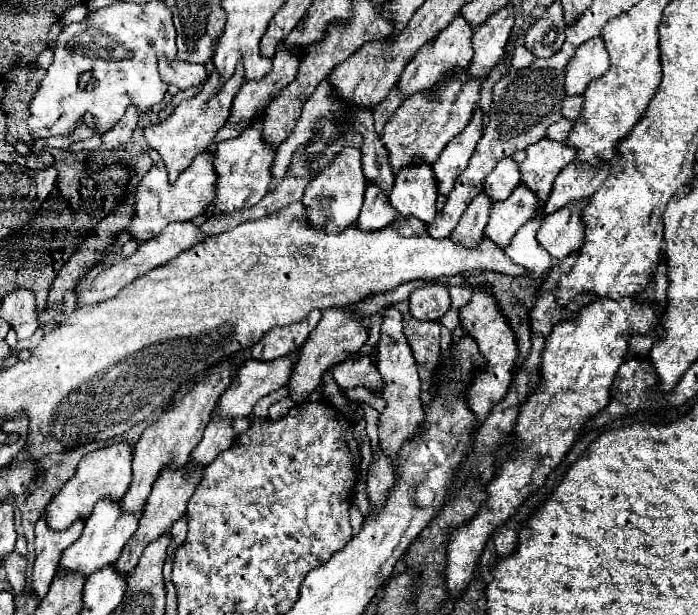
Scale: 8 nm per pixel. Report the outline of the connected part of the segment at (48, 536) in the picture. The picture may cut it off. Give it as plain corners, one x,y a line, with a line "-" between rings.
45,514
35,524
35,568
33,568
33,592
43,598
49,590
51,580
59,570
59,558
63,552
81,536
83,520
73,522
67,530
49,528

